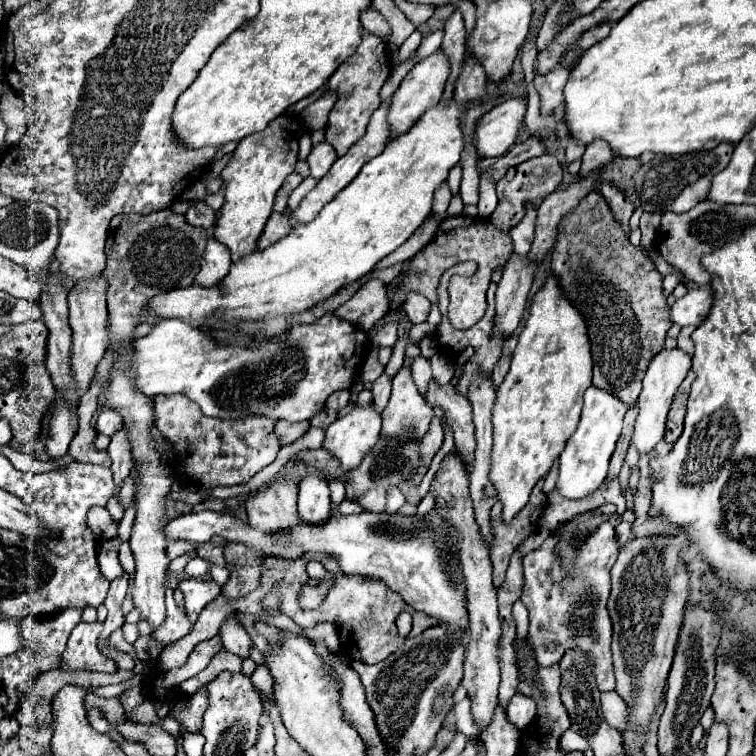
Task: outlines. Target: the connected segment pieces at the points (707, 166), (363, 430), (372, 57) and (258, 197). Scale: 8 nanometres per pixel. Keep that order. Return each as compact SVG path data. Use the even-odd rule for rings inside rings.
M725 142L719 144L713 150L701 150L691 152L685 156L655 156L651 162L643 164L633 174L633 188L635 188L635 202L645 212L687 212L695 204L707 198L711 180L715 174L719 174L723 168L727 168L733 154L733 144Z
M369 406L369 408L353 408L349 414L337 418L333 424L329 424L325 428L323 448L329 454L333 454L333 458L339 460L339 464L343 468L341 480L345 480L345 476L353 468L359 468L361 466L361 460L365 458L365 452L371 452L373 450L373 444L377 444L379 432L381 432L381 416L373 410L373 406Z
M363 28L361 44L357 46L355 54L349 56L349 60L345 60L345 64L341 64L341 68L337 68L337 72L329 78L329 90L337 92L339 100L329 112L325 140L335 148L337 156L343 156L357 140L363 138L371 114L381 104L379 90L389 78L389 74L391 74L391 62L387 56L387 42Z
M277 116L277 120L271 120L263 132L241 140L220 173L225 182L225 202L221 206L221 218L217 220L213 234L229 248L233 262L257 248L257 238L261 236L263 226L273 212L275 194L285 178L295 170L299 160L301 124L303 120L297 116Z

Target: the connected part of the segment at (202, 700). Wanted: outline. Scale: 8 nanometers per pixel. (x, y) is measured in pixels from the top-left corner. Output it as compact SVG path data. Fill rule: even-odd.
M203 686L197 694L193 694L189 698L189 702L187 702L185 708L173 708L169 714L175 716L187 730L199 732L205 708L207 708L207 694L205 694L205 686Z

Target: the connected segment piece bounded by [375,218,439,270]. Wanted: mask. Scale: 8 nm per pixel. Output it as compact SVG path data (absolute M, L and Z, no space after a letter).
M429 218L429 220L425 220L425 224L394 252L391 252L389 256L385 256L383 260L377 263L375 269L383 270L383 268L389 268L389 266L393 266L393 264L397 264L397 262L407 262L407 260L411 260L433 236L435 236L435 230L437 230L437 226L439 226L439 222L437 220L433 220L433 218Z

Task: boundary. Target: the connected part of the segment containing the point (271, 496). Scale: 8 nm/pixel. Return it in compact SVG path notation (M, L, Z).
M289 476L283 478L283 482L277 482L247 500L251 528L265 534L277 534L301 522L297 516L297 484L289 480Z

